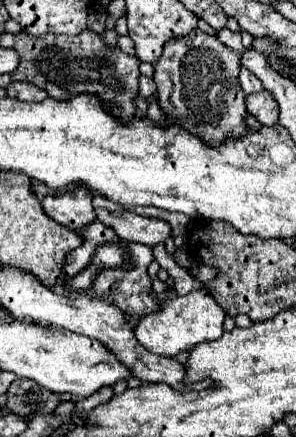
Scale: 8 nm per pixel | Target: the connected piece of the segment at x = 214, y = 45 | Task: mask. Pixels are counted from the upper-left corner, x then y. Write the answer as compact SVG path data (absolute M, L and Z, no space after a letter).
M194 30L192 34L184 38L174 38L164 46L164 54L160 56L154 72L154 82L158 84L158 100L164 118L168 124L178 124L190 134L196 134L202 138L204 144L208 146L220 146L220 142L226 142L228 138L242 138L250 126L246 124L246 102L244 102L244 92L238 84L238 74L240 74L240 58L236 52L226 48L216 36L208 36L202 30Z

